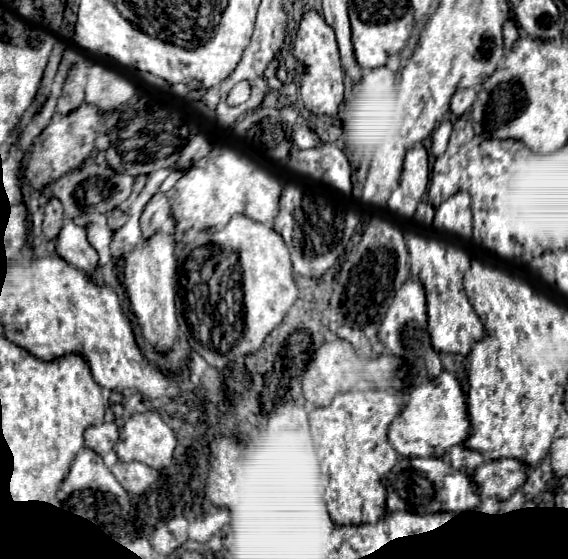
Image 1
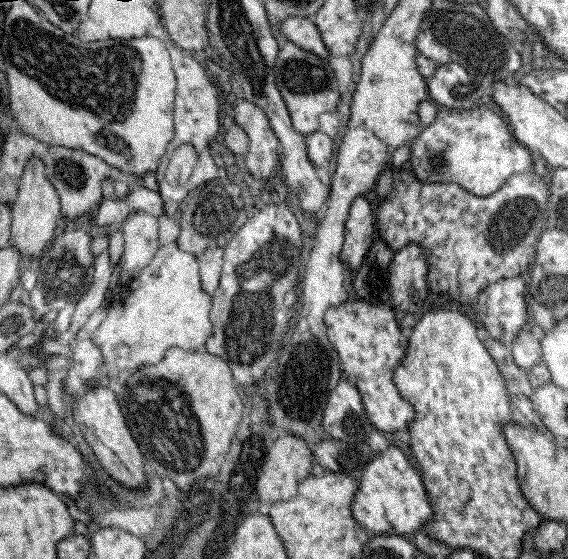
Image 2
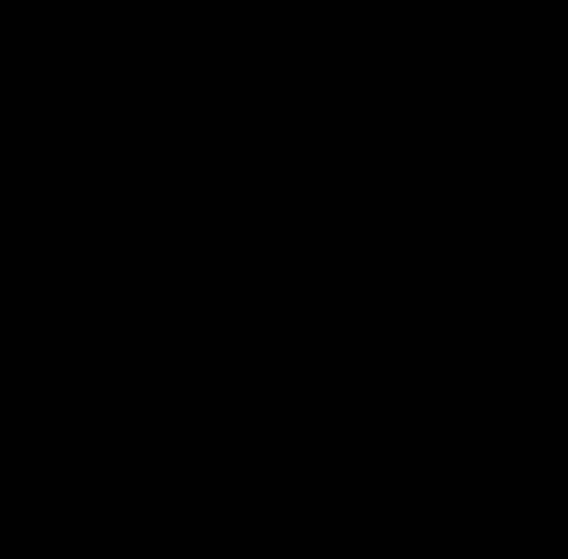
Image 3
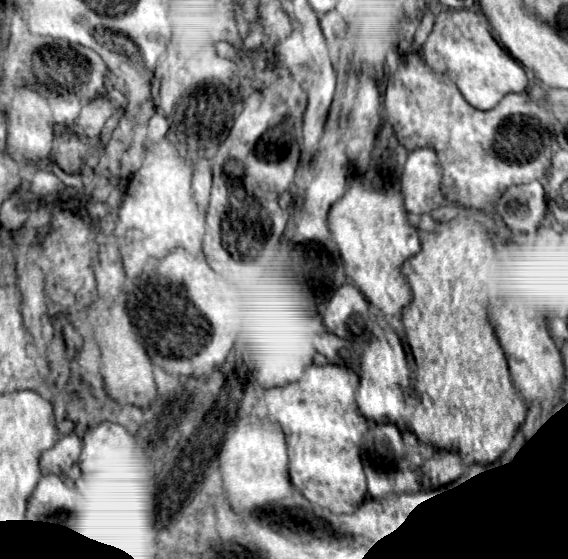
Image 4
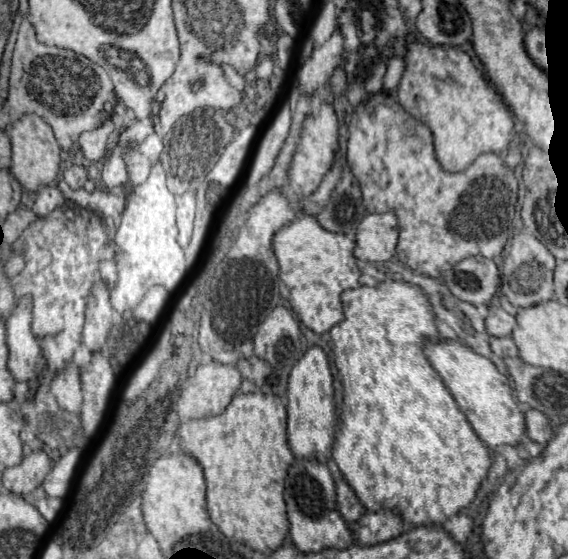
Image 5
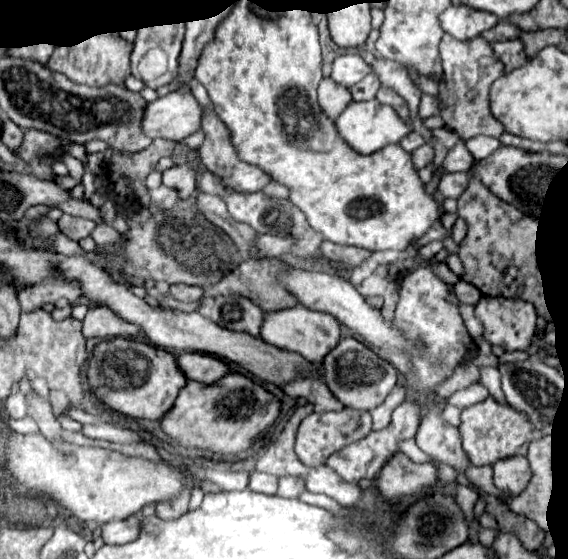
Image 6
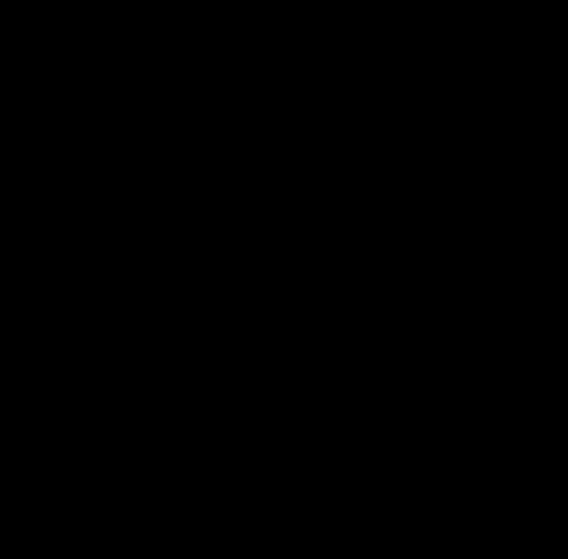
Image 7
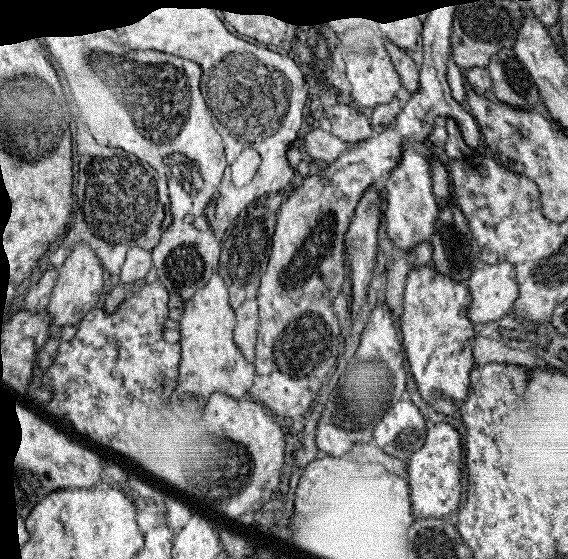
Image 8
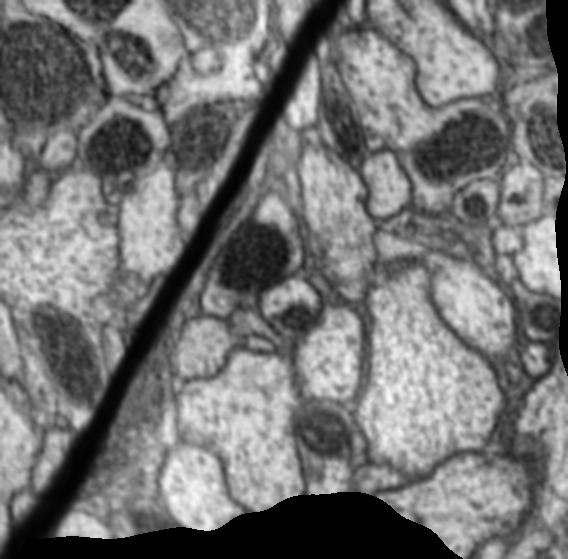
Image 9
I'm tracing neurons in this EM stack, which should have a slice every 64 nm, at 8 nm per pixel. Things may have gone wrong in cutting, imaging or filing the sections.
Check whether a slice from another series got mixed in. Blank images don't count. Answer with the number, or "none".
6

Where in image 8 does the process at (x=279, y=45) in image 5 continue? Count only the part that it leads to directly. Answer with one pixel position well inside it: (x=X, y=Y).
(x=349, y=125)

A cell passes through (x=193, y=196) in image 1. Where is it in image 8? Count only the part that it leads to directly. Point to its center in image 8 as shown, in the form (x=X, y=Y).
(x=211, y=362)

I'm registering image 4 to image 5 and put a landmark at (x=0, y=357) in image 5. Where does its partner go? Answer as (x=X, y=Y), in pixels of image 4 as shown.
(x=19, y=344)

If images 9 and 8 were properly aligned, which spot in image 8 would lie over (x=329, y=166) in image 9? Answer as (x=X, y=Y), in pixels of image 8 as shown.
(x=436, y=279)

